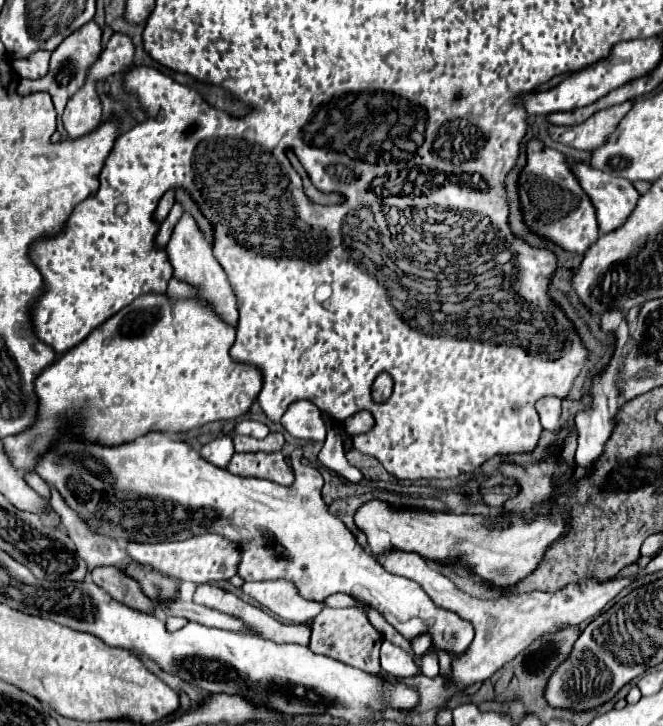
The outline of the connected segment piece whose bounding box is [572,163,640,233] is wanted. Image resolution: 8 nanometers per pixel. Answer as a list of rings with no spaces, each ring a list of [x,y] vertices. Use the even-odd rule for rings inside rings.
[[[574,163],[572,171],[596,207],[600,231],[610,233],[620,229],[632,215],[640,197],[634,185],[628,179],[612,177],[584,163]]]

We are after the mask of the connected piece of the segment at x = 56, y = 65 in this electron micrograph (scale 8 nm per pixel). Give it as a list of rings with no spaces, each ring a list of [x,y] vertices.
[[[90,21],[86,23],[86,27],[80,27],[78,31],[74,31],[72,35],[66,37],[64,43],[58,45],[58,49],[52,53],[50,57],[50,69],[44,77],[32,81],[32,79],[22,79],[18,83],[18,93],[38,93],[38,91],[46,91],[50,93],[52,97],[52,103],[56,107],[56,113],[62,115],[68,99],[82,87],[84,79],[86,79],[86,73],[88,73],[88,67],[96,63],[96,59],[100,57],[102,53],[102,45],[100,45],[100,37],[102,37],[102,29]]]

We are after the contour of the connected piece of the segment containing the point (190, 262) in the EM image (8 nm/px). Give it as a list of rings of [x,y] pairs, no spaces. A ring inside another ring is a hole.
[[[184,213],[178,221],[178,225],[174,227],[172,239],[166,245],[170,263],[174,267],[174,277],[176,279],[186,279],[188,283],[194,283],[198,287],[198,295],[206,301],[210,301],[210,305],[214,309],[218,309],[218,313],[222,315],[224,321],[228,321],[230,325],[236,327],[238,323],[238,309],[236,309],[236,297],[234,291],[228,283],[228,277],[222,269],[222,265],[218,263],[218,259],[212,253],[212,243],[204,239],[202,231],[198,229],[198,223],[194,221],[194,217],[190,213]]]

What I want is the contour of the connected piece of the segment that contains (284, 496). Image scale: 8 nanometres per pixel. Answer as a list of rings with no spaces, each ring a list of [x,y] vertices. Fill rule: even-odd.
[[[64,431],[56,443],[42,455],[34,469],[46,483],[54,485],[66,503],[88,523],[96,533],[108,535],[118,541],[136,541],[136,543],[162,543],[162,541],[182,541],[192,535],[218,533],[242,543],[242,563],[238,565],[238,575],[244,581],[266,581],[266,579],[290,579],[296,583],[298,591],[306,599],[326,599],[334,593],[346,593],[372,609],[396,627],[408,641],[416,635],[430,633],[432,651],[422,659],[422,675],[438,675],[438,655],[436,651],[446,651],[450,657],[462,655],[474,639],[474,627],[460,619],[456,613],[434,605],[434,601],[424,593],[424,589],[406,577],[388,573],[376,557],[368,555],[356,541],[354,533],[342,523],[340,517],[332,515],[320,495],[322,475],[316,467],[302,465],[294,461],[296,481],[290,487],[278,485],[274,481],[238,477],[228,471],[206,463],[196,449],[180,439],[172,439],[166,433],[148,433],[134,441],[106,447],[98,443],[86,443],[78,439],[72,431]]]

